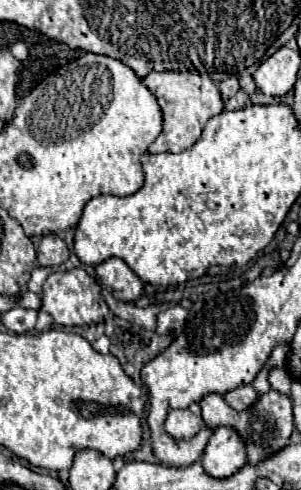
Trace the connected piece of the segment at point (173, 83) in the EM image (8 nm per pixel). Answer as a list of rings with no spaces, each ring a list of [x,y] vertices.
[[[151,71],[141,83],[155,95],[161,113],[163,113],[163,131],[161,135],[149,145],[149,153],[179,153],[191,147],[199,135],[203,125],[217,113],[223,111],[223,99],[217,85],[209,79],[207,73],[191,73],[191,71]]]

